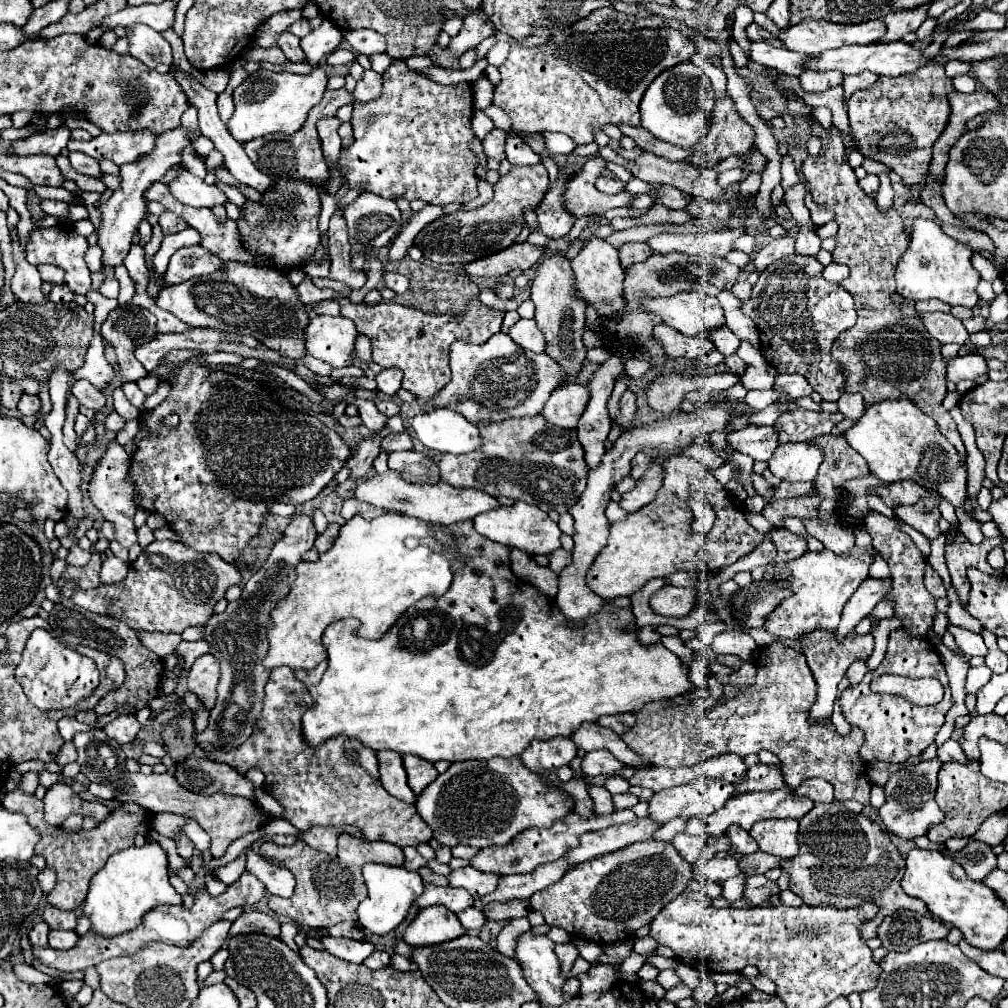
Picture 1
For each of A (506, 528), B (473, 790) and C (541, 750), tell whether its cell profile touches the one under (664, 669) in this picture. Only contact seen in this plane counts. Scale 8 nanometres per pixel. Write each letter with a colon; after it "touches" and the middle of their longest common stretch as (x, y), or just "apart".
A: touches (487, 537)
B: touches (485, 759)
C: touches (543, 739)

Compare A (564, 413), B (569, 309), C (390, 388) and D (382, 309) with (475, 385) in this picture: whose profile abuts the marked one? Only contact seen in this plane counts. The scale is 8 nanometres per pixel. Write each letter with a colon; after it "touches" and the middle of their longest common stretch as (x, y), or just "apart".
A: touches (549, 395)
B: touches (556, 362)
C: apart
D: touches (448, 360)

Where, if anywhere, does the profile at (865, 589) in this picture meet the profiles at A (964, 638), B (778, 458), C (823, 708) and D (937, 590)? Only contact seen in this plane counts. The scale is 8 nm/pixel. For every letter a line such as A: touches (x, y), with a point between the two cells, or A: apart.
A: apart
B: apart
C: touches (840, 642)
D: apart

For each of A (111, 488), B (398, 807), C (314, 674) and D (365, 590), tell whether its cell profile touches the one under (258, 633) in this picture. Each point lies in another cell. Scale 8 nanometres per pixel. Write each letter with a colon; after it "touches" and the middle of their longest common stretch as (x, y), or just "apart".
A: apart
B: touches (253, 722)
C: apart
D: touches (271, 616)

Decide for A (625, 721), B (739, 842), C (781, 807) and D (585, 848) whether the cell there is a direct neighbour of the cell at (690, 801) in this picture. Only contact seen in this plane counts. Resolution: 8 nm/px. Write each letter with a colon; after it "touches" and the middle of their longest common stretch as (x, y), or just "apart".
A: apart
B: apart
C: touches (713, 811)
D: touches (653, 820)

